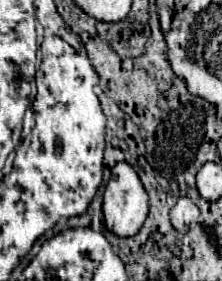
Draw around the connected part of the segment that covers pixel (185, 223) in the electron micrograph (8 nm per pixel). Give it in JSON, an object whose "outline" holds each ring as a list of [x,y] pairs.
{"outline":[[[186,196],[178,198],[178,202],[170,210],[170,222],[178,232],[188,232],[190,226],[198,222],[198,216],[200,216],[198,206]]]}

